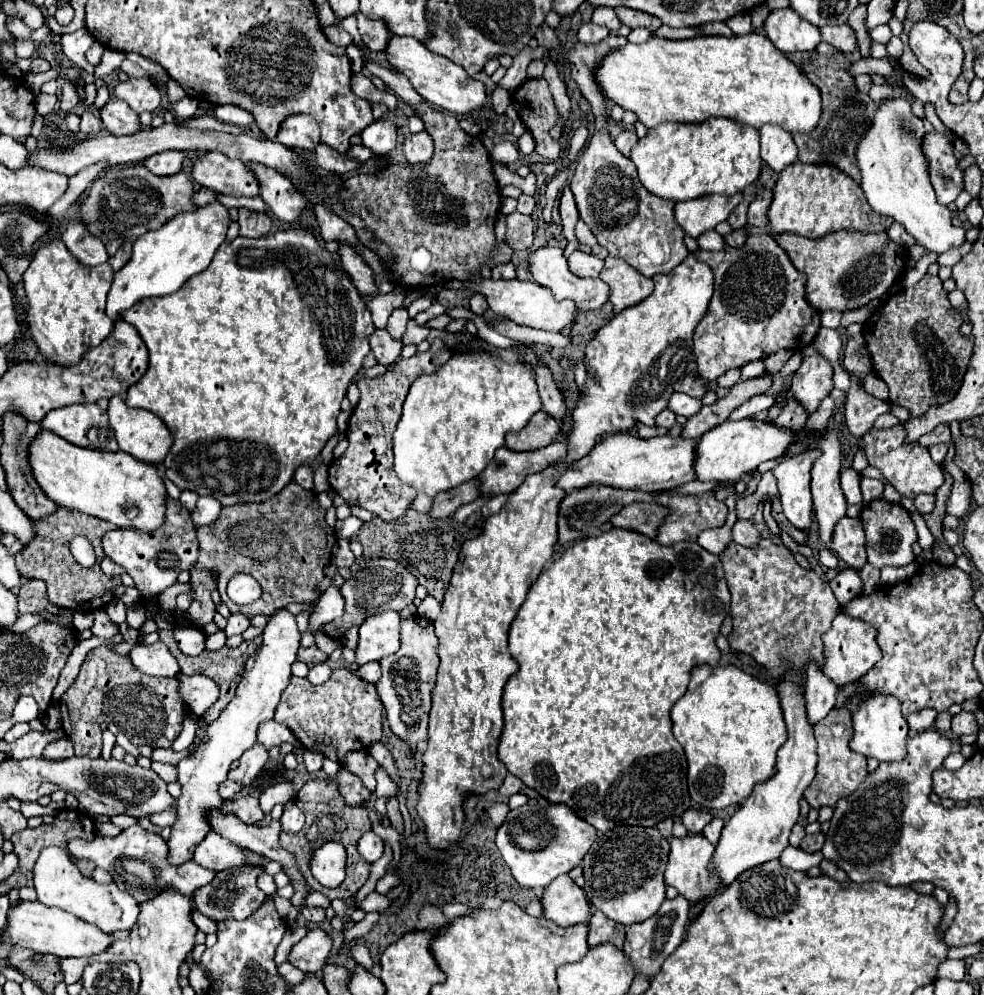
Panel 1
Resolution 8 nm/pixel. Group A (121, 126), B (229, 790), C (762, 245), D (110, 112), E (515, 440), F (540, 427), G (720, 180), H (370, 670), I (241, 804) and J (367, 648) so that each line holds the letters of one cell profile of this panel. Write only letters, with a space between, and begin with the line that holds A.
A D
B
C
E F
G
H
I
J

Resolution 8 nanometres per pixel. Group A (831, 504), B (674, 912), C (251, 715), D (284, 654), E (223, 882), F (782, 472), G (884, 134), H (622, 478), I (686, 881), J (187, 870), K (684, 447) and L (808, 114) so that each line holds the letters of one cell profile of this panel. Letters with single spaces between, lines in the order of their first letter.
A
B
C D
E
F
G
H K
I
J
L

